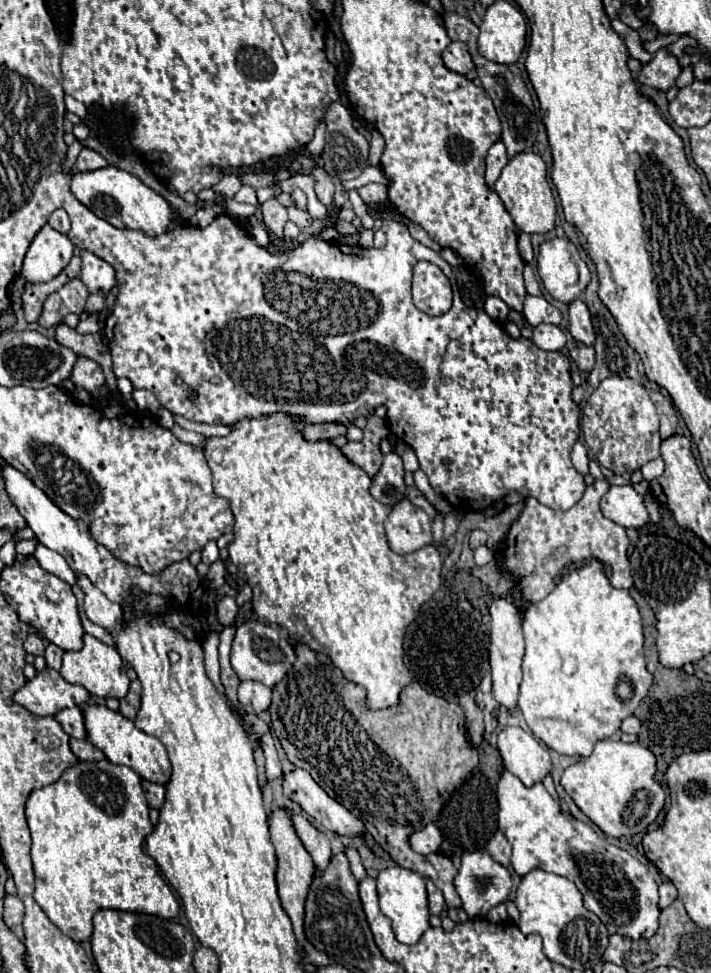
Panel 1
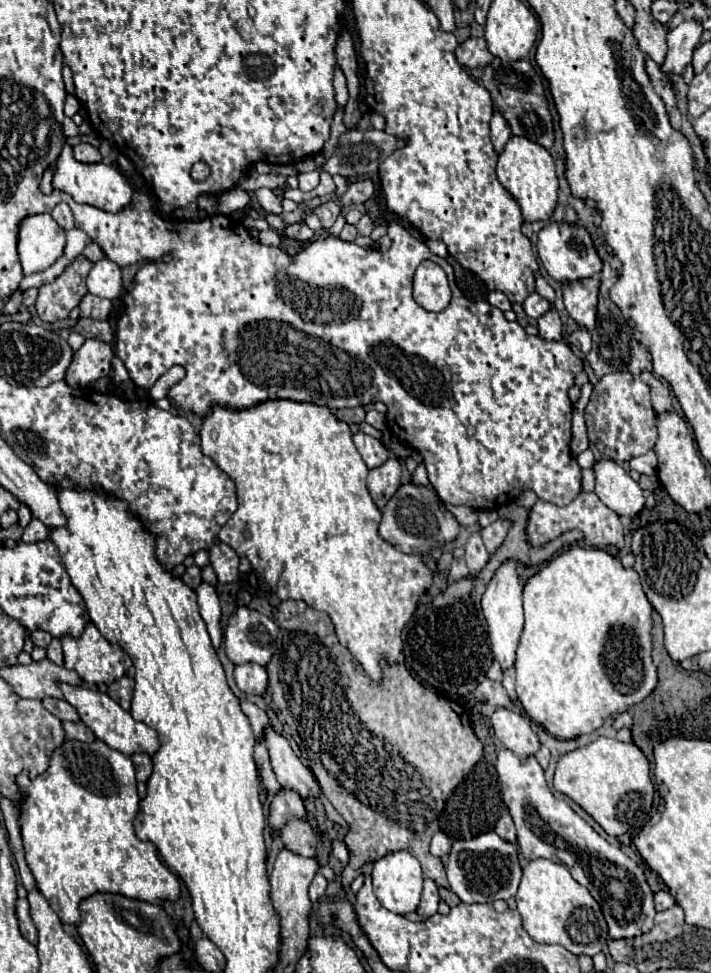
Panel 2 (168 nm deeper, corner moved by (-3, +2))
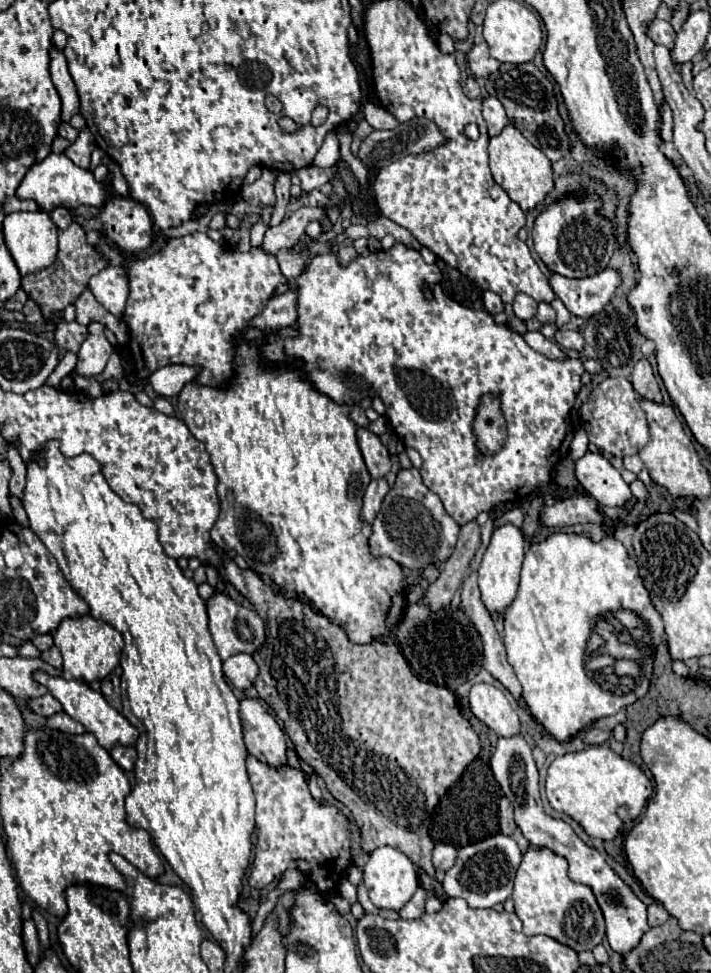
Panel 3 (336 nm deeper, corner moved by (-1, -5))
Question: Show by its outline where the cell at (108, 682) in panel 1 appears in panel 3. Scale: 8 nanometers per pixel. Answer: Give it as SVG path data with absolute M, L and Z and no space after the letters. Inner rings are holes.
M85 615L79 619L65 619L55 631L53 639L63 655L63 677L67 681L71 679L79 679L85 683L101 681L121 661L121 651L123 651L121 635L115 629L111 629L107 623L95 621L91 615Z

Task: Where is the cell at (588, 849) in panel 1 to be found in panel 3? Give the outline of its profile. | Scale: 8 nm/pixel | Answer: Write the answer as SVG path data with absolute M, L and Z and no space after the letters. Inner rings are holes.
M521 735L511 737L511 739L499 739L497 749L491 757L491 769L493 769L497 783L501 785L503 793L505 793L505 797L515 807L515 823L523 831L529 845L541 847L541 849L551 849L555 855L567 859L569 879L591 887L591 891L595 893L595 899L597 899L597 903L603 911L605 923L607 923L607 939L609 939L611 949L617 951L619 955L629 953L641 941L641 937L651 929L647 923L647 905L607 865L605 857L595 847L589 847L585 841L579 839L579 835L571 829L569 823L545 813L543 801L539 797L539 773L537 773L535 761L531 757L531 747L527 745L527 741Z

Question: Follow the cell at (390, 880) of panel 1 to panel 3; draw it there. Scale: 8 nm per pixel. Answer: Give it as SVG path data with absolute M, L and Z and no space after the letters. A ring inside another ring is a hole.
M379 847L369 855L367 865L363 867L363 883L369 891L369 899L373 901L375 907L393 909L393 911L401 911L405 907L405 903L413 897L415 889L419 887L417 871L415 871L413 863L409 861L409 857L405 853L401 853L395 847Z

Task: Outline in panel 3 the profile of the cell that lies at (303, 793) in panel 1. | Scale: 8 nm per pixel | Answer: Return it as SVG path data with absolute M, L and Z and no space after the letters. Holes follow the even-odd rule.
M241 699L241 721L249 755L255 755L261 763L267 763L273 769L287 765L285 733L259 701Z

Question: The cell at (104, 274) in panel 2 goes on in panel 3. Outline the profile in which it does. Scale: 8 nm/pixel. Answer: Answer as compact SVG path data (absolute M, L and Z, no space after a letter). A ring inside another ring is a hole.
M107 267L89 279L89 291L113 315L121 315L129 295L129 281L123 267Z

